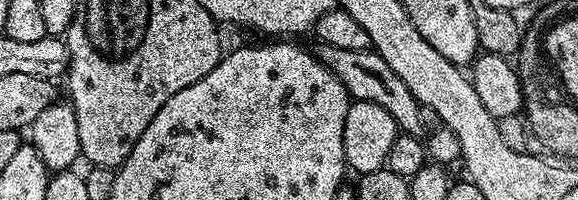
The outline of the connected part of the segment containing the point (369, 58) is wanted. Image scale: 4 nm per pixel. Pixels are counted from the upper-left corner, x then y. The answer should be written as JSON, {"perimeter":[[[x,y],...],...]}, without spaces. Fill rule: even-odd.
{"perimeter":[[[318,43],[313,48],[313,53],[344,84],[351,100],[368,101],[380,105],[380,109],[388,109],[390,116],[398,123],[399,132],[419,137],[427,134],[426,126],[420,121],[418,99],[412,97],[408,85],[404,85],[404,81],[400,81],[400,77],[396,77],[396,73],[392,73],[388,61],[384,61],[384,57],[377,55],[373,49],[368,51],[336,49],[336,45]]]}

